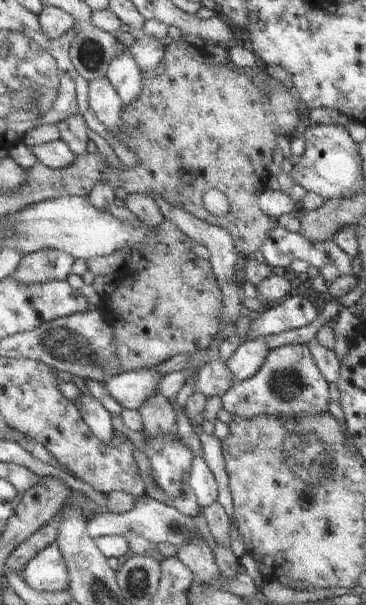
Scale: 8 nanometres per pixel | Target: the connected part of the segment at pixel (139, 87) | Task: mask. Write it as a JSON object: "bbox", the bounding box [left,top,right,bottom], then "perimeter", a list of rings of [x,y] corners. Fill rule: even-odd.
{"bbox":[107,41,144,108],"perimeter":[[[120,41],[119,44],[123,48],[123,54],[113,58],[107,78],[113,82],[113,86],[117,88],[117,94],[121,96],[124,108],[127,108],[143,92],[144,73],[137,64],[137,60],[133,58],[131,46],[127,47]]]}

